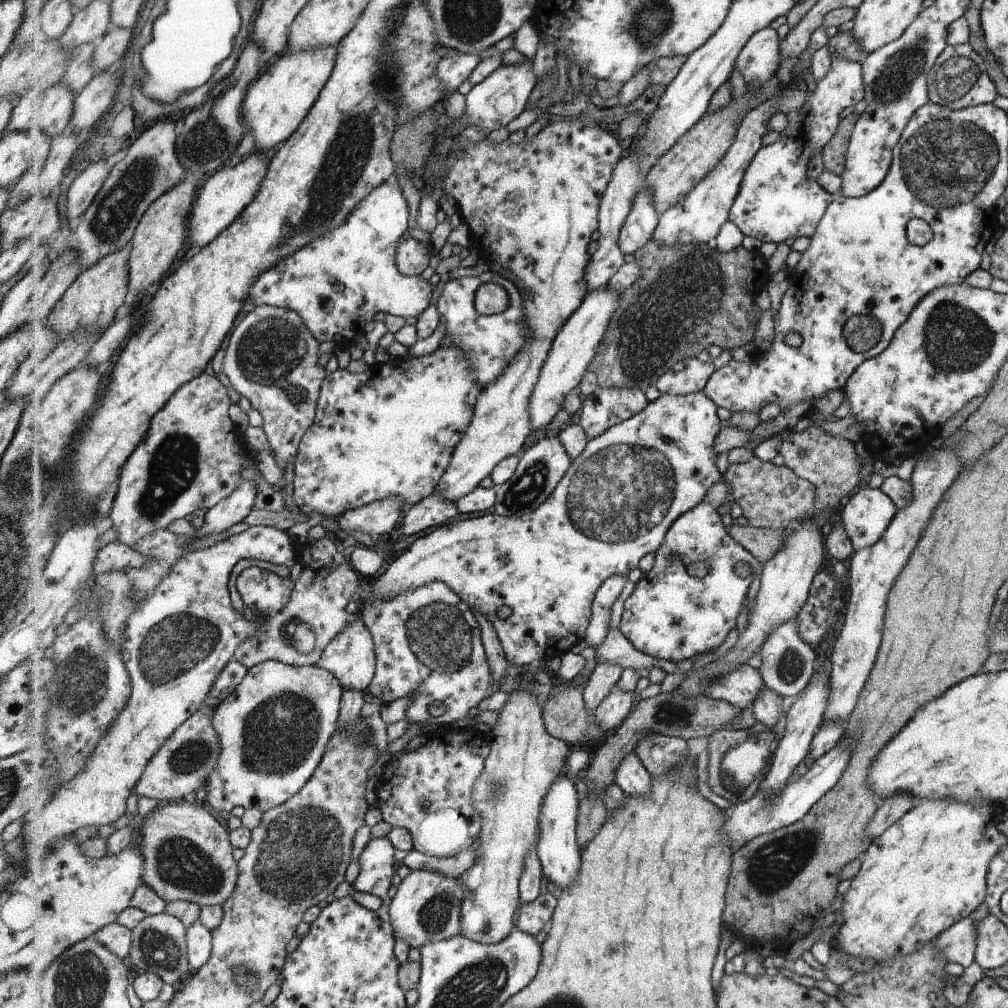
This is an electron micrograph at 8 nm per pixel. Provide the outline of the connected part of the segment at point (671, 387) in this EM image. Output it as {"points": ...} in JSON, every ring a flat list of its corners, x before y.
{"points":[[697,357,685,359,663,374,656,386,661,394,696,393,704,390,716,370,711,361,701,362]]}

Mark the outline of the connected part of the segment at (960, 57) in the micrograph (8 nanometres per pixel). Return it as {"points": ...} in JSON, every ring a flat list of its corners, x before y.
{"points":[[969,43,948,45,941,51,934,65,928,70,927,90,929,102,947,105,950,109,991,103,997,96,995,86,985,71,983,60,977,51,971,49]]}

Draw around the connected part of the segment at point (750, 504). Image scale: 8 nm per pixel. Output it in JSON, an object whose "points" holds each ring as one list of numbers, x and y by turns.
{"points":[[753,457,749,462,729,464,723,474,724,481,732,487,731,499,741,507,743,515,754,527,789,529,801,519,813,518,816,508,816,486,797,476,786,465,775,466,773,462]]}

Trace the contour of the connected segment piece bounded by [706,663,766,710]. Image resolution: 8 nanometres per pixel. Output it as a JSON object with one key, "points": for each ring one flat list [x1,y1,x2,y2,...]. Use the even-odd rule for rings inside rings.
{"points":[[743,663,731,672,723,673,720,680,713,681,706,688,706,694,714,699,730,702,742,710,750,705,753,708,765,684,759,668]]}

